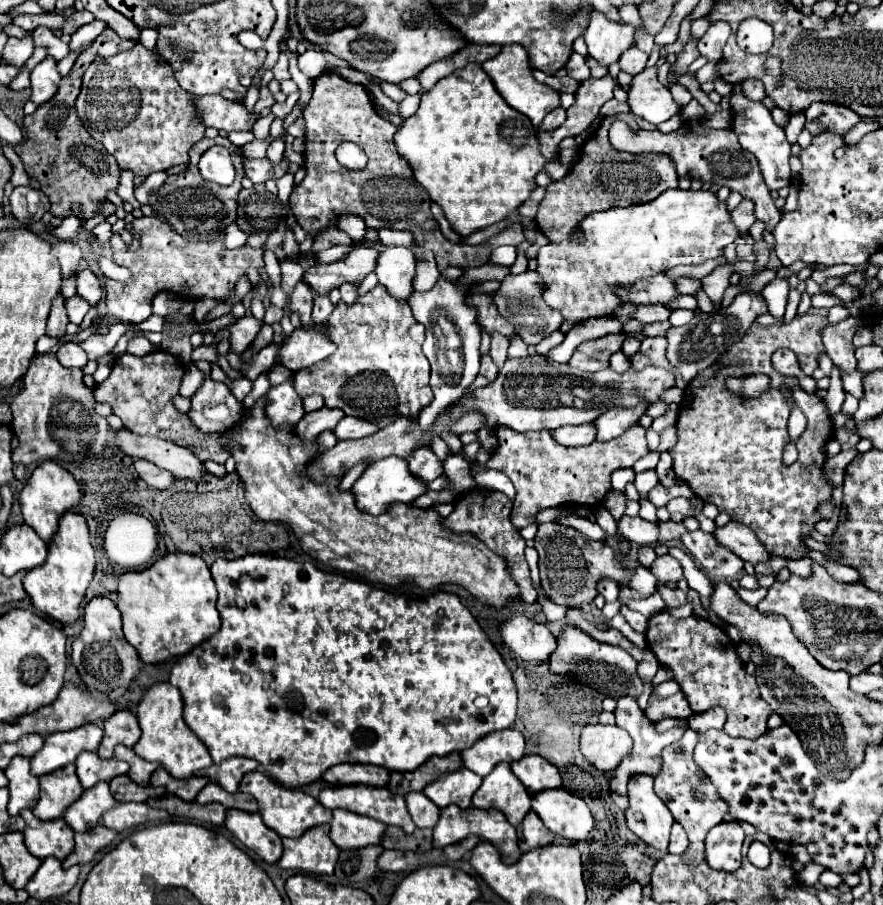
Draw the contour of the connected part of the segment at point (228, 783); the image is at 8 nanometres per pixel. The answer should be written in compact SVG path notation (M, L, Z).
M228 758L222 764L206 770L206 776L210 780L214 778L224 790L236 792L238 784L240 784L240 780L244 776L244 772L256 770L256 766L258 766L258 762L254 762L250 758Z

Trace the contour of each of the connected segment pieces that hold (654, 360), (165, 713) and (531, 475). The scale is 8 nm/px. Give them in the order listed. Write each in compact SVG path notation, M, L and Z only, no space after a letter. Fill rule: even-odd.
M644 338L640 350L630 358L632 370L640 372L646 366L668 366L664 348L666 348L664 338Z
M160 682L160 684L150 686L144 698L140 700L136 714L138 714L140 728L142 728L142 738L134 746L134 752L140 758L162 764L176 778L190 778L196 770L202 770L214 764L204 742L186 726L182 718L180 690L172 686L170 682Z
M638 422L632 424L618 438L612 438L608 442L592 442L588 446L576 448L566 448L558 444L552 438L550 430L516 432L512 428L496 428L494 436L498 438L498 446L492 452L488 464L481 465L476 462L471 465L470 473L474 477L478 472L492 468L504 472L512 480L516 488L512 524L516 528L532 524L532 516L544 508L558 508L564 504L592 508L602 504L606 494L612 490L610 474L618 468L634 466L638 458L650 452L646 446L646 430Z

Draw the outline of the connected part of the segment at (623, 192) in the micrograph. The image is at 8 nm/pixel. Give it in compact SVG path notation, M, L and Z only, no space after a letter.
M631 112L620 113L616 117L605 117L602 128L594 132L580 148L580 156L574 168L568 172L568 176L546 188L546 196L542 198L536 214L536 224L550 242L562 242L570 240L572 236L578 236L580 222L596 210L644 204L658 198L664 190L678 186L678 172L670 156L652 154L652 152L630 154L630 152L618 152L610 146L608 130L610 124L617 119L626 122L632 131L639 130Z

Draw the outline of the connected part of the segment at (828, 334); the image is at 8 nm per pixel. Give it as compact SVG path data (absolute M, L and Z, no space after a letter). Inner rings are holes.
M846 318L838 324L828 324L822 332L826 354L832 358L832 362L842 372L854 372L856 370L856 358L854 358L854 344L852 338L856 334L860 320L858 318Z

